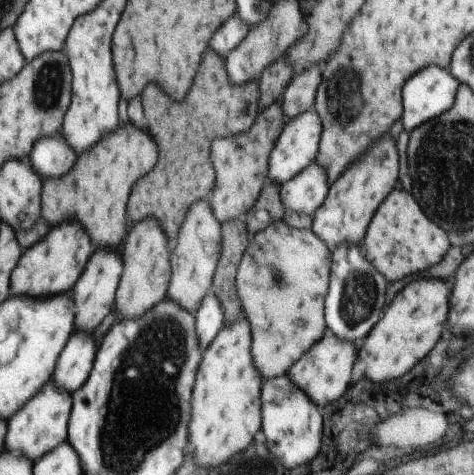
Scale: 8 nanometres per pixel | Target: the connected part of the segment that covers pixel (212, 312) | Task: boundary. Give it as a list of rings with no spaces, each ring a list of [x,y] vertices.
[[[206,293],[194,314],[194,331],[197,332],[198,347],[204,349],[223,325],[224,313],[216,295]]]

